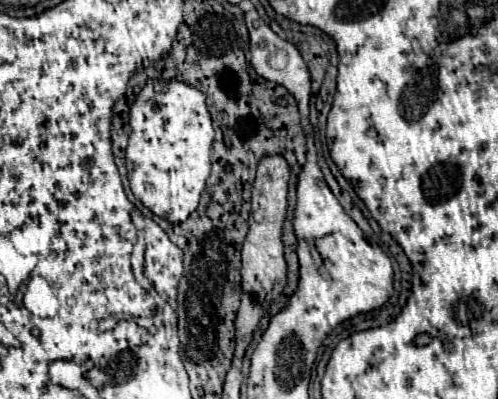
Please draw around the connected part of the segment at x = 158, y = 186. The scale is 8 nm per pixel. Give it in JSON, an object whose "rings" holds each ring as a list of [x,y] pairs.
{"rings":[[[152,79],[132,105],[128,123],[132,133],[126,147],[126,167],[132,193],[154,215],[170,223],[186,221],[198,207],[210,175],[214,129],[202,91],[182,81],[164,83]]]}

